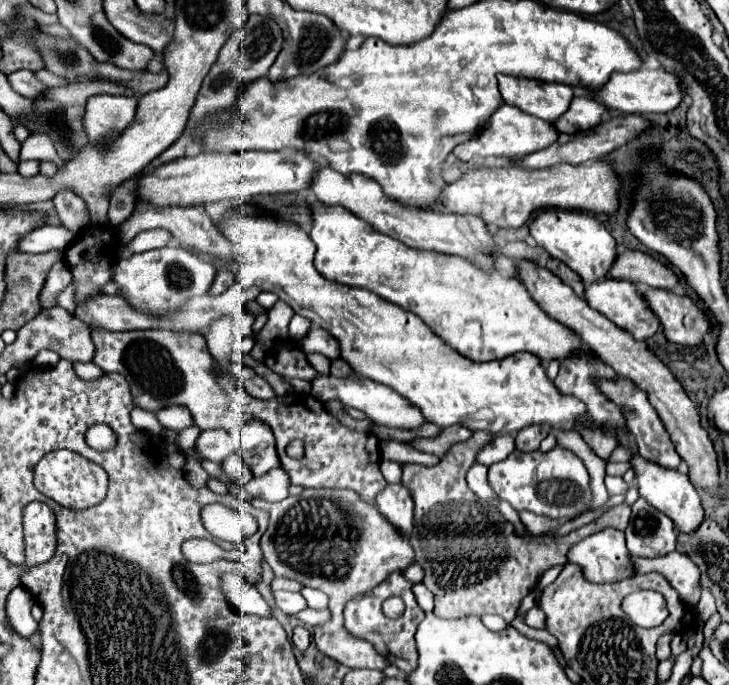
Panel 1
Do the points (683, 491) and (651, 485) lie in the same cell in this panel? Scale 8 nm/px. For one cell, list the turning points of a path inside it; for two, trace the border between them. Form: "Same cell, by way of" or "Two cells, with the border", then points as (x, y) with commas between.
Same cell, by way of (667, 487)

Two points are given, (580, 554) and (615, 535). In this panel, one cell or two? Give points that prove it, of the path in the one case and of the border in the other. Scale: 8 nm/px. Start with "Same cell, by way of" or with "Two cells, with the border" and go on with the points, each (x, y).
Same cell, by way of (582, 552)

